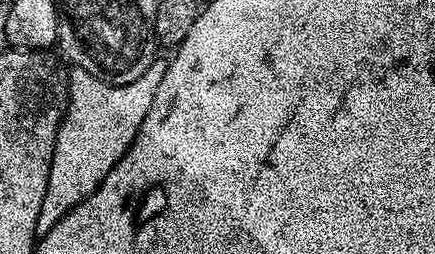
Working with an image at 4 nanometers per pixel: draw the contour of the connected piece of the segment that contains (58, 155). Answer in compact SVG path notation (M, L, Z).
M158 57L143 77L135 77L135 81L127 85L104 83L91 77L91 73L82 67L68 68L67 102L49 162L47 193L39 209L38 232L49 231L66 213L75 209L75 205L96 191L123 153L127 153L135 141L135 133L139 133L139 125L143 125L143 117L147 117L147 109L151 109L151 101L155 101L155 89L159 89L159 81L163 81L163 73L167 73L168 68L168 62Z

